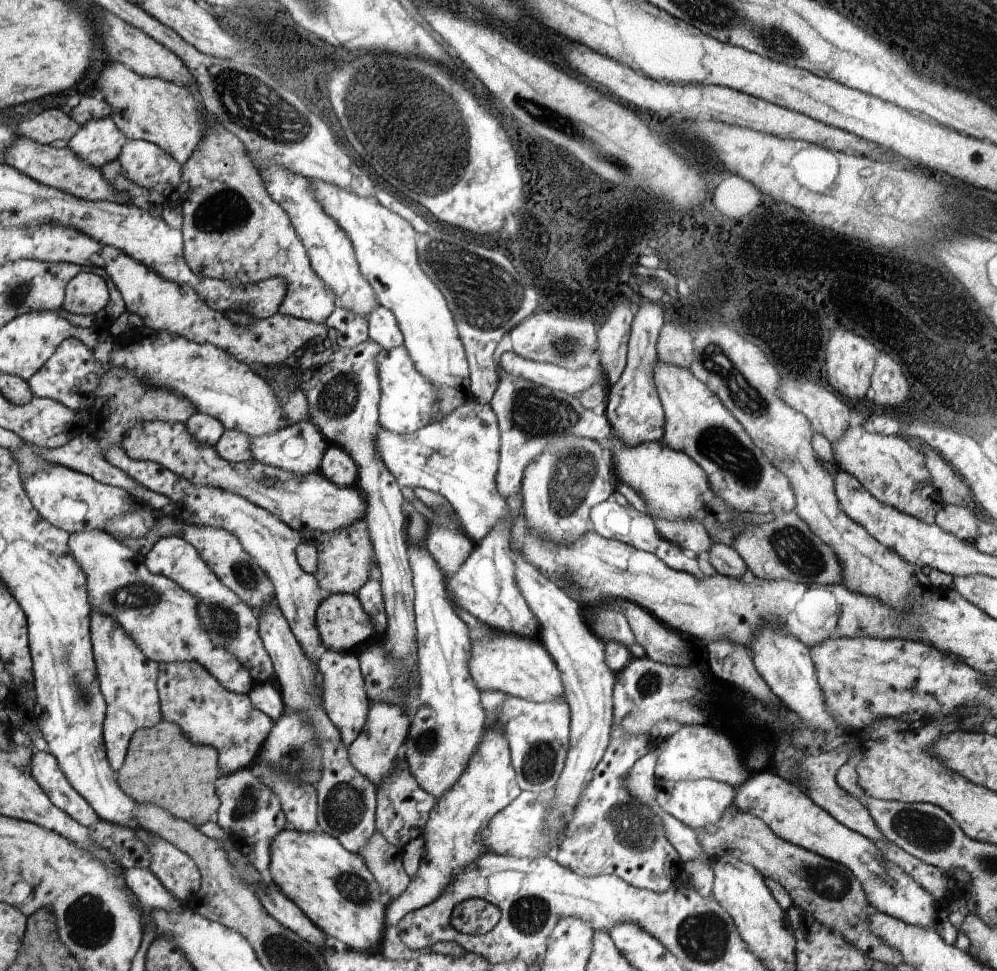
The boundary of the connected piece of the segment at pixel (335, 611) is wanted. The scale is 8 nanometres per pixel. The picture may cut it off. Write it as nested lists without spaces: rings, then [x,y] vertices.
[[[330,594],[318,607],[317,625],[326,650],[350,652],[372,636],[374,624],[353,594]]]

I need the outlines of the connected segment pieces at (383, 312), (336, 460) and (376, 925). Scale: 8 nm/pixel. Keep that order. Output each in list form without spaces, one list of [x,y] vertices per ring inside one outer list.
[[[381,305],[375,307],[368,316],[368,338],[385,350],[401,346],[402,331],[399,330],[394,314]]]
[[[332,444],[328,445],[318,472],[336,486],[351,487],[357,485],[357,464],[343,448]]]
[[[286,827],[273,836],[269,846],[270,862],[267,874],[274,885],[312,924],[315,924],[331,941],[342,947],[375,953],[383,942],[386,918],[383,904],[377,900],[381,889],[363,864],[361,856],[347,851],[331,835],[323,832],[299,832]]]

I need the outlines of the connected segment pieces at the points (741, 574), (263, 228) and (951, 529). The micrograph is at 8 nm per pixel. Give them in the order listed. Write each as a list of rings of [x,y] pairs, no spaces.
[[[713,541],[705,557],[719,575],[733,579],[744,579],[748,575],[746,571],[747,567],[734,552],[731,545],[725,546],[725,544]]]
[[[207,116],[205,136],[193,156],[181,166],[181,182],[176,191],[182,208],[182,230],[185,238],[183,254],[187,266],[195,274],[221,279],[236,285],[265,281],[269,277],[281,277],[286,282],[286,296],[278,306],[282,315],[291,315],[314,323],[324,323],[334,312],[334,294],[319,280],[310,266],[306,247],[302,245],[289,215],[265,192],[257,170],[247,158],[244,143],[225,130],[213,116]]]
[[[962,505],[943,506],[934,517],[934,524],[945,533],[950,533],[958,540],[972,542],[979,536],[980,518],[976,512]]]

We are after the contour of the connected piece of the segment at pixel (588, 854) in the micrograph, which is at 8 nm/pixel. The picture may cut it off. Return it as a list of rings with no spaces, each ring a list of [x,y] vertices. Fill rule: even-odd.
[[[612,726],[608,746],[579,796],[558,850],[552,854],[559,866],[578,876],[614,875],[629,886],[657,894],[680,881],[682,867],[677,850],[665,839],[653,812],[639,800],[631,800],[623,784],[627,770],[650,745],[648,734],[625,734],[621,726]]]

